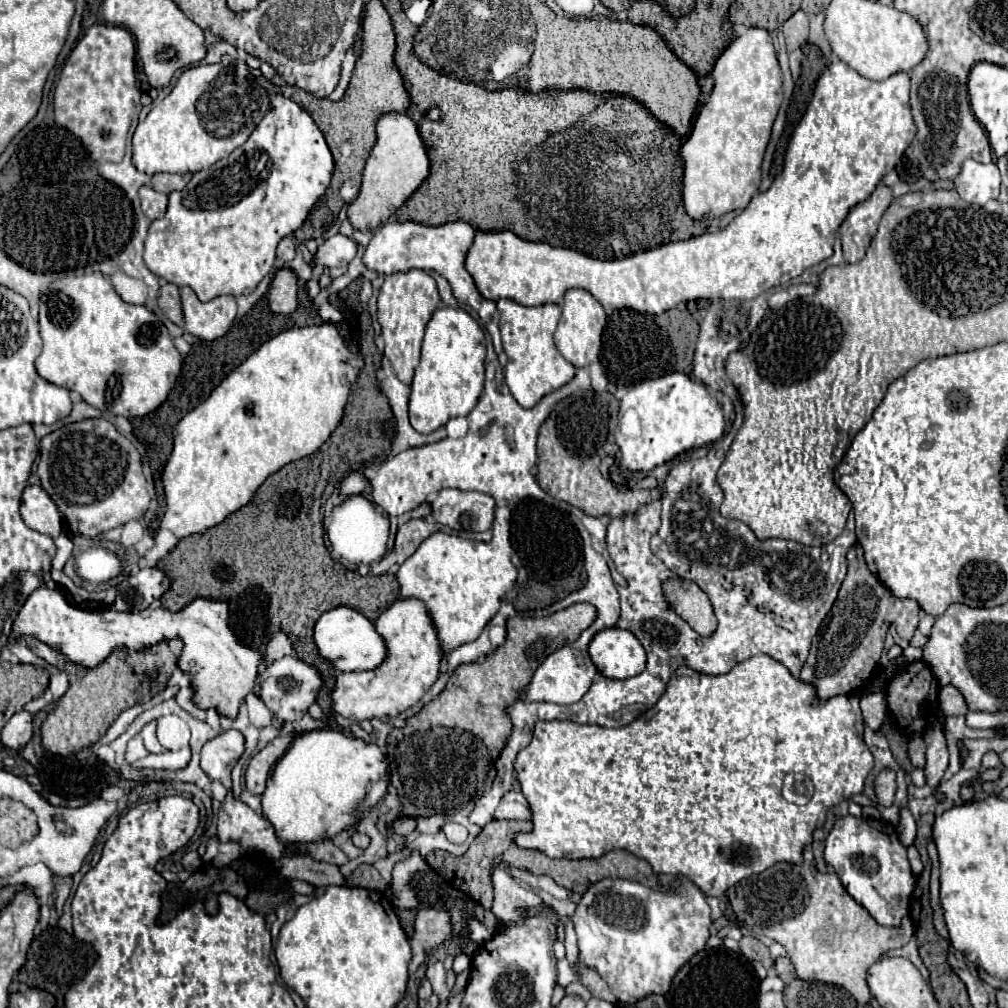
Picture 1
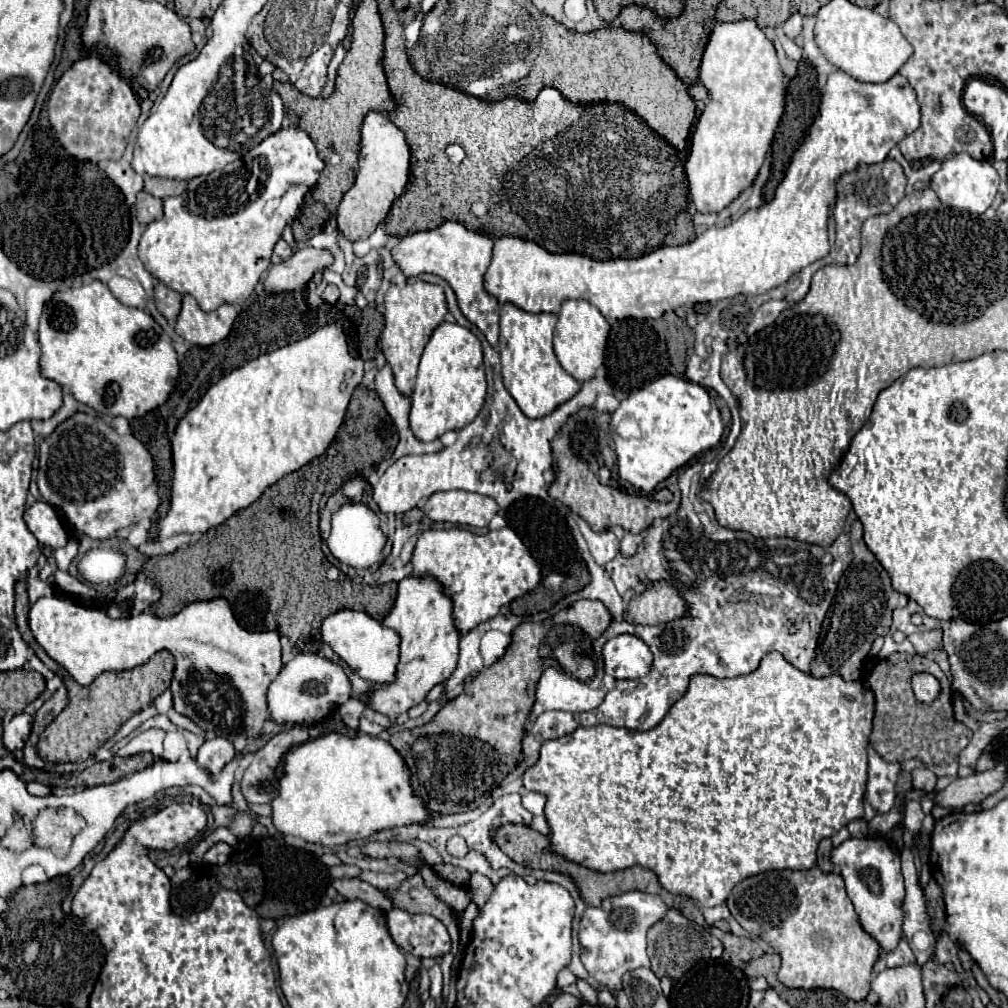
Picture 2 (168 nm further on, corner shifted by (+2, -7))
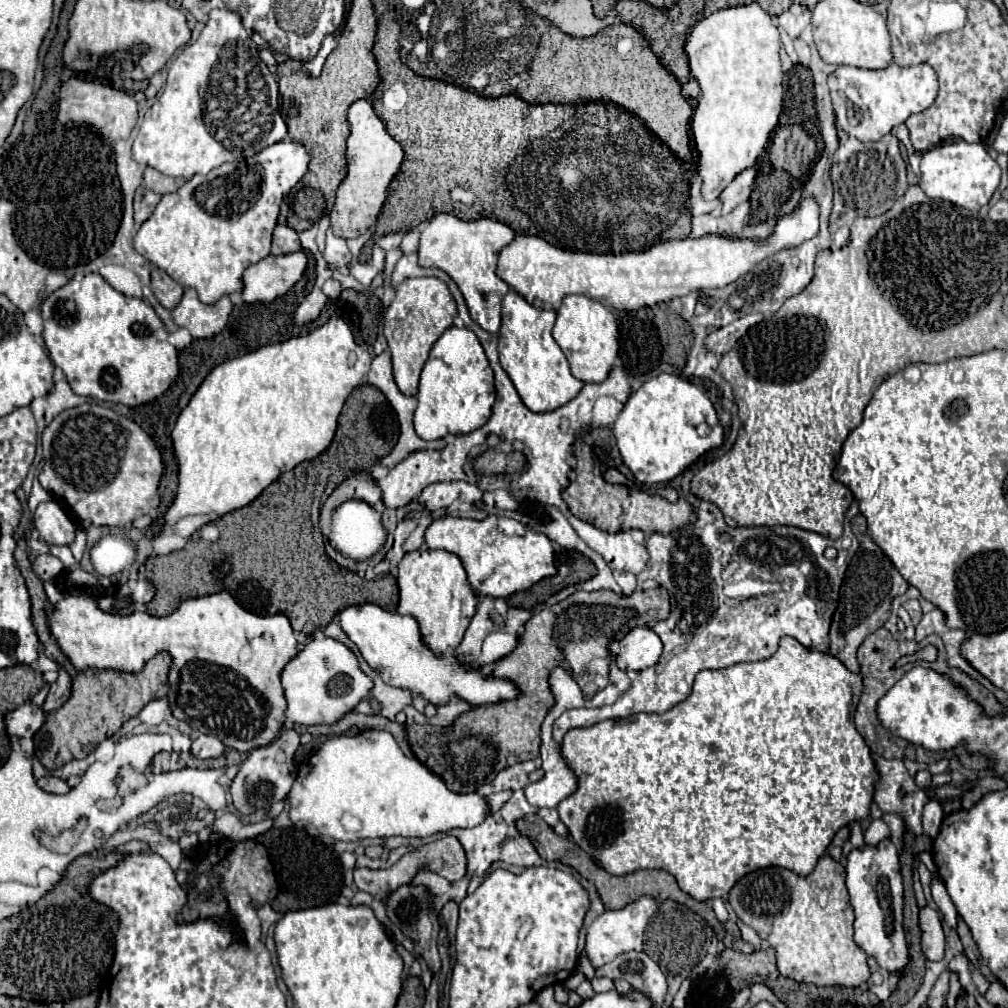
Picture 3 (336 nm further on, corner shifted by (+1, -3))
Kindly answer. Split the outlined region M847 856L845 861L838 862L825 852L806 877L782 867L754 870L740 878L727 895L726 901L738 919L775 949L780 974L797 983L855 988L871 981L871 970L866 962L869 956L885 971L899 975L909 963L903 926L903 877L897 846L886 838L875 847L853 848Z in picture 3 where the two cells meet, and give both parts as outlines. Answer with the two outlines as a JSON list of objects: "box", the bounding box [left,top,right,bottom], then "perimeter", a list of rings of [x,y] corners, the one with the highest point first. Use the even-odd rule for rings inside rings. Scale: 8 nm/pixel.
[{"box":[845,838,909,975],"perimeter":[[[886,838],[875,847],[853,848],[847,856],[845,882],[854,910],[853,939],[882,969],[901,975],[909,963],[909,946],[903,926],[904,887],[897,846]]]},{"box":[726,852,871,988],"perimeter":[[[825,852],[806,877],[774,866],[751,871],[734,884],[726,901],[738,919],[754,929],[759,937],[775,949],[777,968],[784,977],[797,983],[855,988],[865,982],[870,983],[871,970],[866,962],[869,955],[853,939],[854,910],[845,877],[844,861],[835,861]]]}]

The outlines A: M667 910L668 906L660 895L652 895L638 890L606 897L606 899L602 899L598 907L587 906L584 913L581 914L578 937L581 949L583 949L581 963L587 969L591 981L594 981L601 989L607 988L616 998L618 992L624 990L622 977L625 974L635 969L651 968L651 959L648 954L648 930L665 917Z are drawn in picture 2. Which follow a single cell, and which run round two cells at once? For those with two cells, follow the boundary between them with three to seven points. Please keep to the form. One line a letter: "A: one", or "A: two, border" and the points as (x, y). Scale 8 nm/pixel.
A: one

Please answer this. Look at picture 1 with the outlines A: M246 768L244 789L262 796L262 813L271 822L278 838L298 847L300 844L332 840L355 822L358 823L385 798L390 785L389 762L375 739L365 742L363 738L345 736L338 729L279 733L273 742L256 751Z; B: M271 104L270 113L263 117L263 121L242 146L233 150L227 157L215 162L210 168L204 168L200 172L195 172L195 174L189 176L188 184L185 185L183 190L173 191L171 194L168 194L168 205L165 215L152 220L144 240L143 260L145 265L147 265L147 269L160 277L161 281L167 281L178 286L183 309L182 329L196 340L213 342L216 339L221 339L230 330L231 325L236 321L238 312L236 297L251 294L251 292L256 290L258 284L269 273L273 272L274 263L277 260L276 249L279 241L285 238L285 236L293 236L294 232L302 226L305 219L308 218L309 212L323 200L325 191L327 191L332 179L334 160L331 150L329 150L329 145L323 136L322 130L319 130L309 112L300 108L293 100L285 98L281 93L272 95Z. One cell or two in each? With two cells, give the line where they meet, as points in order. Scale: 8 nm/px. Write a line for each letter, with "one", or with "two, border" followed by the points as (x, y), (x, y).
A: two, border (298, 735), (290, 742), (286, 750), (275, 762), (266, 779), (261, 795)
B: two, border (179, 288), (188, 285), (202, 301), (207, 301), (223, 294), (235, 297)

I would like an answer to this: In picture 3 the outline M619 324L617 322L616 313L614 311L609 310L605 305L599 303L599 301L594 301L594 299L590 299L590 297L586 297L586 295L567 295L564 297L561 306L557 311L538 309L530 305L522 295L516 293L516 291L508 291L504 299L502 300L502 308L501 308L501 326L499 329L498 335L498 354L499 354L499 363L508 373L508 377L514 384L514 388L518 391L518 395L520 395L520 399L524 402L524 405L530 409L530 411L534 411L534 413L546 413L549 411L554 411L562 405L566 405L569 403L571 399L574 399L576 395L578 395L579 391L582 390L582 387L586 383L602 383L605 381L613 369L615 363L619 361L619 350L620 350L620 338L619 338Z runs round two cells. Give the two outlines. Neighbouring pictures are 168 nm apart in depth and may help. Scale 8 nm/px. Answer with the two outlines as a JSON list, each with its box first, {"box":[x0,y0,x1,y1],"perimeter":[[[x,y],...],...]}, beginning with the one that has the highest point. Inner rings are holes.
[{"box":[498,291,585,413],"perimeter":[[[508,291],[502,300],[501,326],[498,335],[499,363],[508,373],[508,377],[518,391],[524,405],[534,413],[546,413],[554,411],[562,405],[569,403],[578,395],[585,383],[572,375],[566,355],[552,337],[552,328],[557,318],[557,311],[538,309],[530,305],[522,295],[516,291]]]},{"box":[552,295,620,383],"perimeter":[[[567,295],[557,310],[552,337],[568,360],[570,371],[583,383],[602,383],[619,361],[620,338],[616,313],[586,295]]]}]

